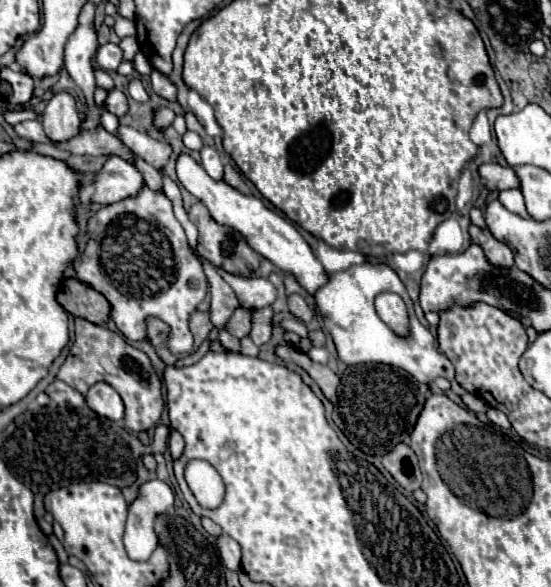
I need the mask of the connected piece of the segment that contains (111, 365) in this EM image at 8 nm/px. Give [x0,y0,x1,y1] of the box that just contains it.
[58,318,162,432]

